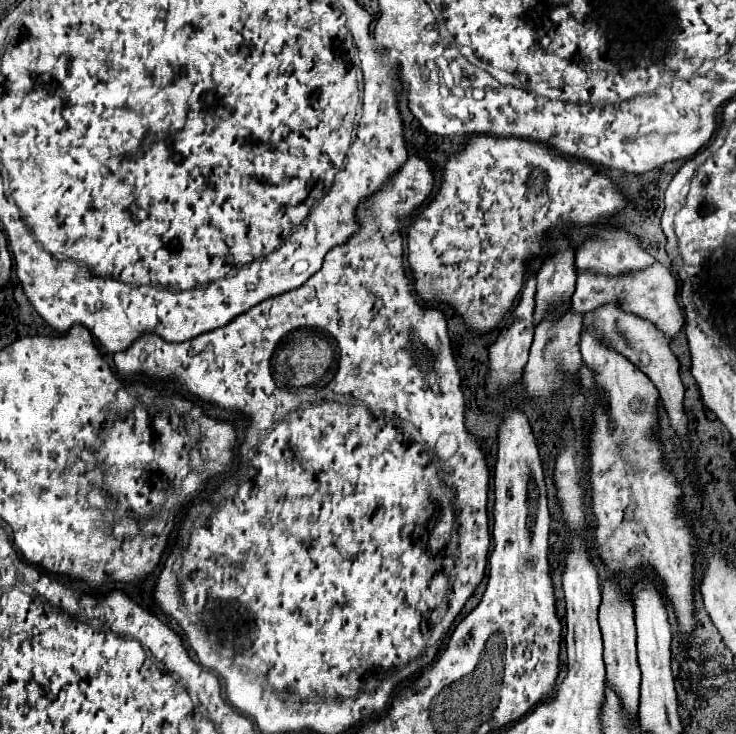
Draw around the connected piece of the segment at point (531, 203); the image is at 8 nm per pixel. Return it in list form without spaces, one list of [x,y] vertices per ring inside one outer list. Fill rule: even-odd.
[[[473,136],[463,152],[449,156],[439,194],[407,228],[407,260],[415,276],[415,290],[427,304],[451,304],[453,310],[465,318],[473,334],[485,334],[499,324],[521,292],[527,270],[525,262],[541,252],[539,242],[549,230],[569,224],[603,224],[603,220],[609,222],[611,216],[625,206],[627,200],[619,194],[615,184],[591,164],[565,160],[549,146],[527,140]],[[533,170],[549,174],[541,192],[533,192],[527,184]]]

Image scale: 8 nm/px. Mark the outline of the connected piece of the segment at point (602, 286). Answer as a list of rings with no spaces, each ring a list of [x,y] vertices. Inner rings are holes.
[[[653,262],[653,266],[643,268],[639,272],[625,272],[617,276],[605,276],[593,270],[583,270],[577,278],[577,290],[571,296],[575,312],[591,312],[605,302],[617,302],[623,310],[633,312],[641,318],[651,320],[659,330],[663,330],[669,338],[673,338],[685,324],[679,304],[677,304],[677,280],[669,266],[661,262]]]

